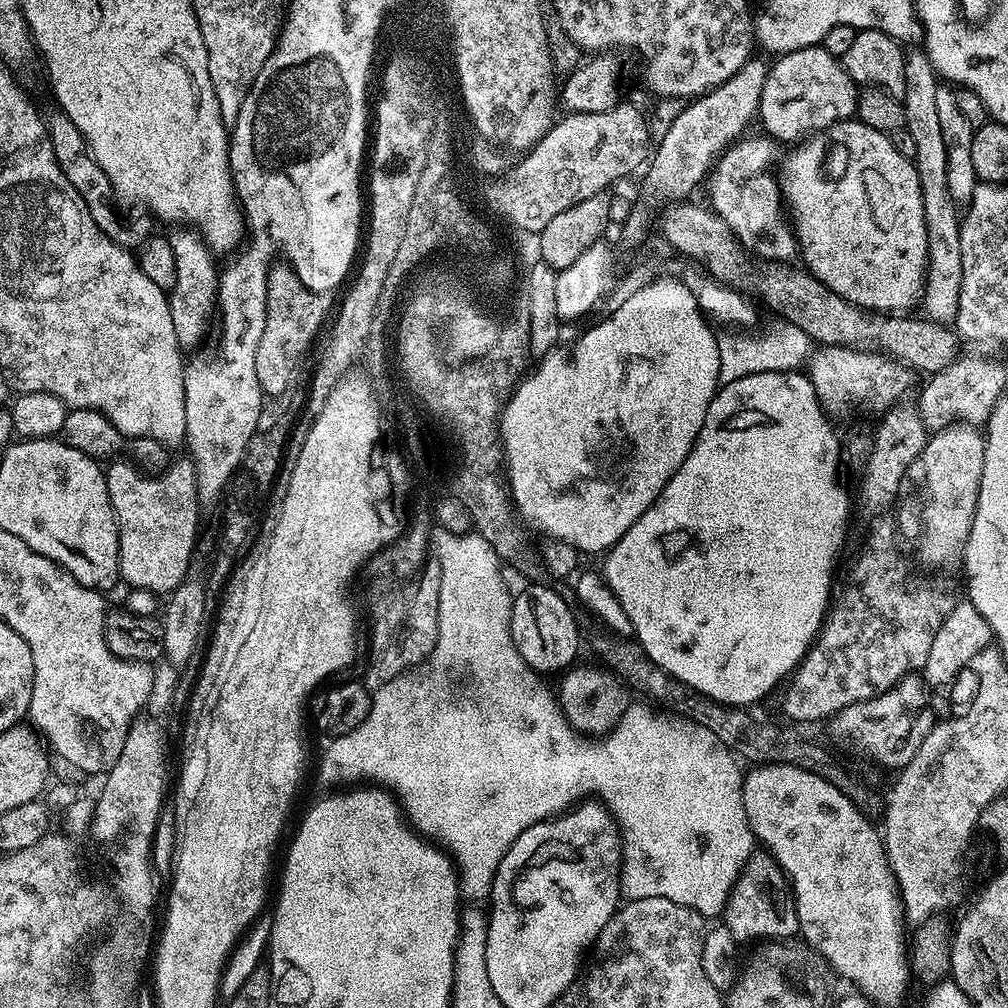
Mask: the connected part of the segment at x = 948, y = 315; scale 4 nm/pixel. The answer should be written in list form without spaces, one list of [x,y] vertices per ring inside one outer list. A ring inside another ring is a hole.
[[[920,50],[911,51],[906,58],[906,90],[902,101],[905,108],[905,128],[915,141],[912,160],[920,176],[922,210],[926,218],[928,238],[928,270],[924,274],[922,293],[924,311],[922,312],[929,320],[952,322],[956,318],[958,298],[962,288],[962,242],[960,241],[962,216],[959,211],[956,213],[958,201],[950,194],[950,182],[946,174],[945,136],[942,134],[942,126],[939,125],[938,109],[935,104],[935,95],[939,87],[938,74],[927,55]]]

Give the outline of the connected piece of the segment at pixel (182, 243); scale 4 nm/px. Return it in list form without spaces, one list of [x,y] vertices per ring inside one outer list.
[[[179,228],[167,237],[174,250],[174,266],[177,277],[168,293],[170,318],[173,319],[175,337],[181,346],[188,348],[192,334],[202,333],[208,322],[210,312],[215,311],[219,295],[219,269],[214,264],[214,254],[202,234],[194,228]]]

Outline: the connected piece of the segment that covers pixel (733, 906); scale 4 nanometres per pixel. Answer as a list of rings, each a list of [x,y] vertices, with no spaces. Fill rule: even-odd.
[[[754,854],[751,857],[732,889],[722,920],[738,942],[783,941],[788,936],[795,937],[799,933],[796,901],[792,899],[788,877],[773,856]]]

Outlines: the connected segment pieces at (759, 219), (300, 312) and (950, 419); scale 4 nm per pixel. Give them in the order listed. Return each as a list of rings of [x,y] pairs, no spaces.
[[[759,135],[753,140],[737,140],[717,159],[706,180],[708,196],[712,199],[710,207],[736,235],[741,249],[753,248],[764,256],[785,252],[786,255],[795,257],[798,252],[798,239],[789,217],[784,217],[786,208],[782,203],[779,179],[774,172],[772,176],[778,144],[767,135]]]
[[[284,262],[273,263],[268,270],[268,285],[266,286],[266,326],[262,326],[262,338],[258,338],[258,350],[254,354],[254,370],[258,370],[258,382],[265,397],[283,397],[291,389],[293,381],[297,379],[296,371],[312,344],[312,339],[320,332],[324,319],[328,316],[328,304],[323,295],[312,292],[298,278],[292,267]]]
[[[957,358],[940,372],[927,377],[928,385],[920,392],[918,407],[929,429],[939,430],[947,424],[965,422],[977,426],[987,425],[996,402],[1002,395],[1004,368],[1000,364],[971,364]]]

